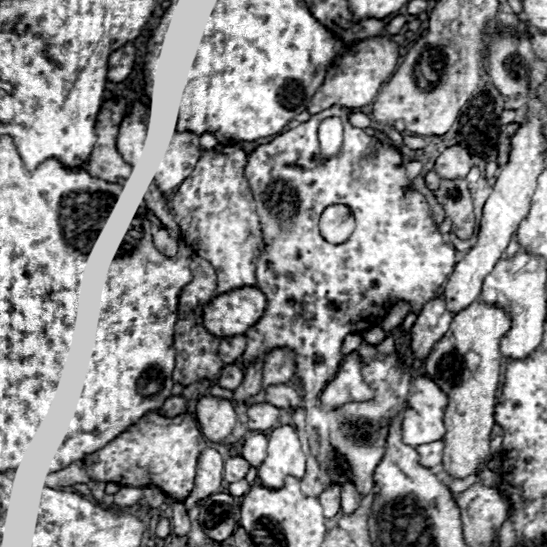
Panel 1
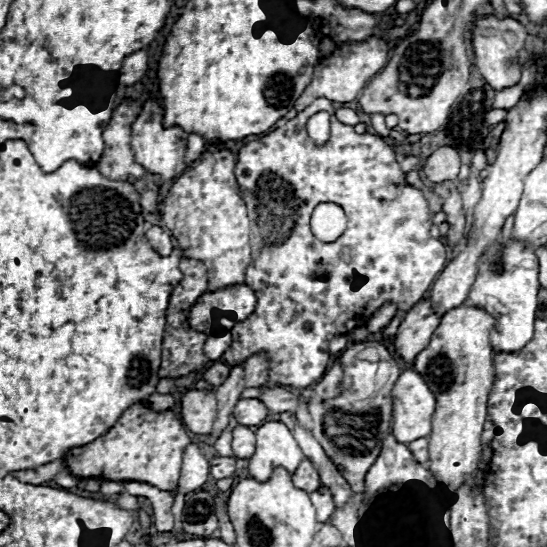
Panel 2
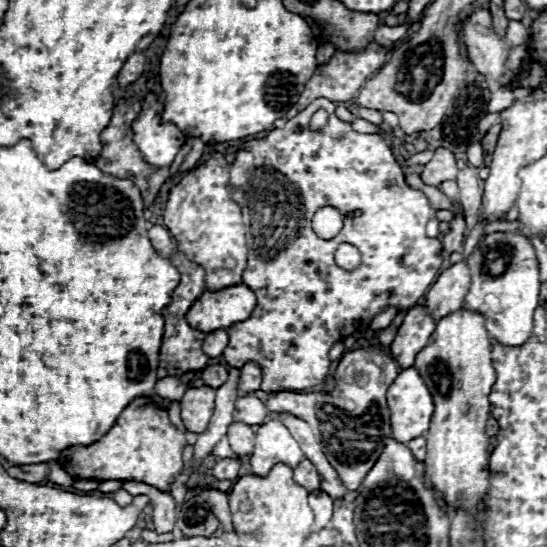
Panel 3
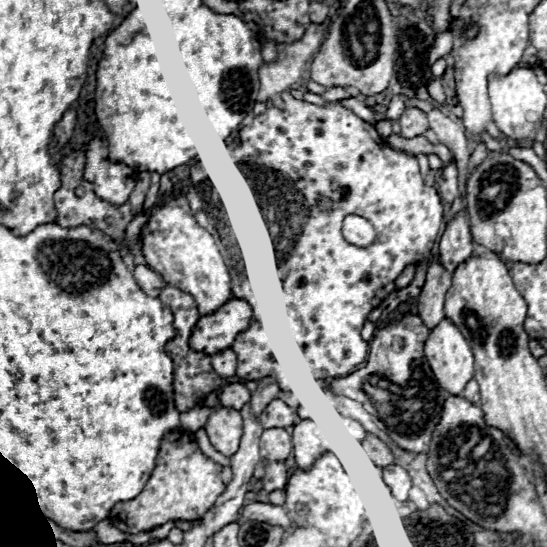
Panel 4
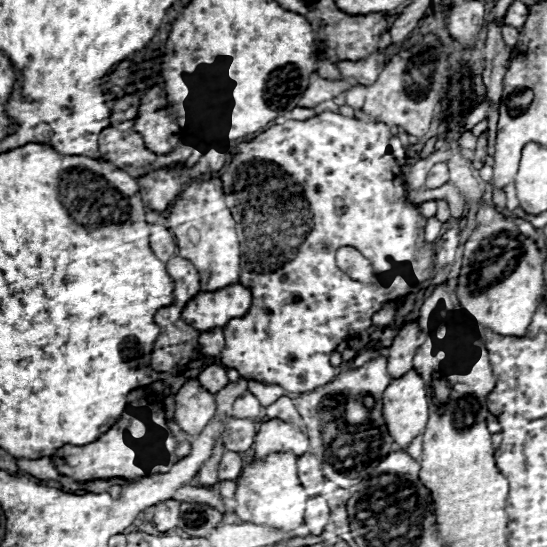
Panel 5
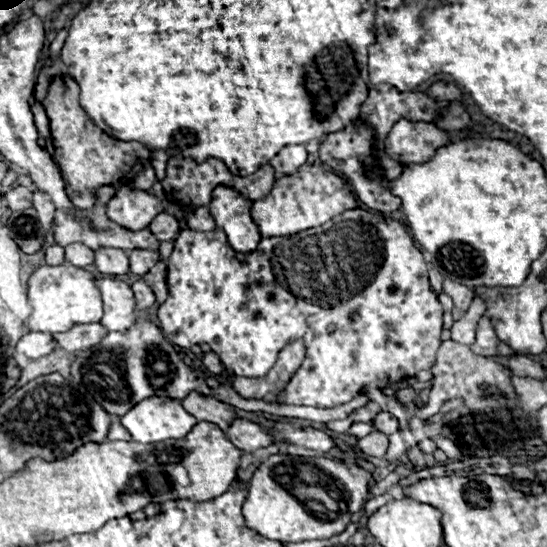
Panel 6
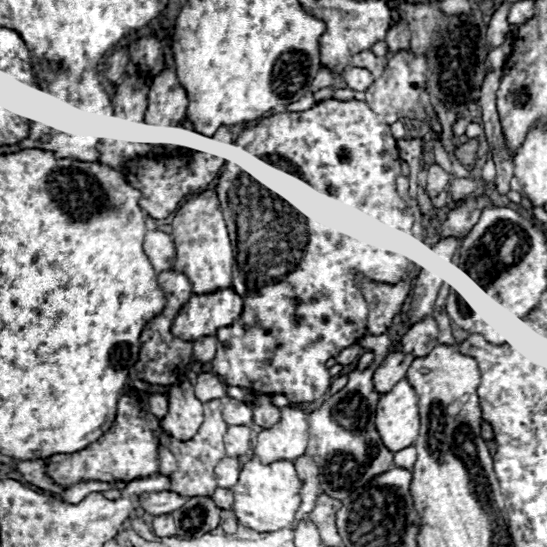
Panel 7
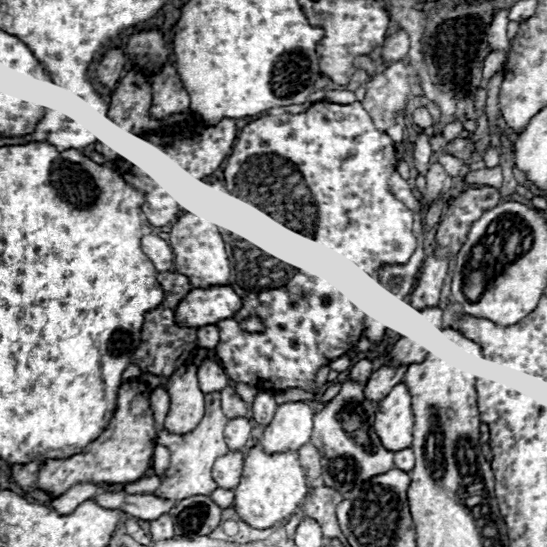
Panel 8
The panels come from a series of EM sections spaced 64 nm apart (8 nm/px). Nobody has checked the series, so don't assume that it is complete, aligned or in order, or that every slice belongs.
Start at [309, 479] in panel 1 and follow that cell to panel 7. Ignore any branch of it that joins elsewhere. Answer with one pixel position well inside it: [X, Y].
[307, 469]

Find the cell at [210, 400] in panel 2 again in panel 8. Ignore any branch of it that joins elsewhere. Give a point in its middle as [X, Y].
[187, 404]

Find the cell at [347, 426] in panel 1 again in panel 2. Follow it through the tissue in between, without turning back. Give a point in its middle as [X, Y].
[352, 428]

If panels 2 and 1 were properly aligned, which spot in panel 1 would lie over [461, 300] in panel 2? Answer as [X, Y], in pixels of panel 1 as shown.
[470, 303]

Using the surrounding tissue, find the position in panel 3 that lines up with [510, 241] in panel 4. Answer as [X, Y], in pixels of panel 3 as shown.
[495, 313]

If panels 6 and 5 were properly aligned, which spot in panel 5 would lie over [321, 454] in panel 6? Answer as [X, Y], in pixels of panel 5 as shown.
[458, 249]

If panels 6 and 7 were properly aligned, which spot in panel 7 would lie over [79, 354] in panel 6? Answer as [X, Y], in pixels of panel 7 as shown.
[322, 491]

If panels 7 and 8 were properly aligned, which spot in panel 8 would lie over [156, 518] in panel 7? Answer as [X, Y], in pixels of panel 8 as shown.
[153, 524]

